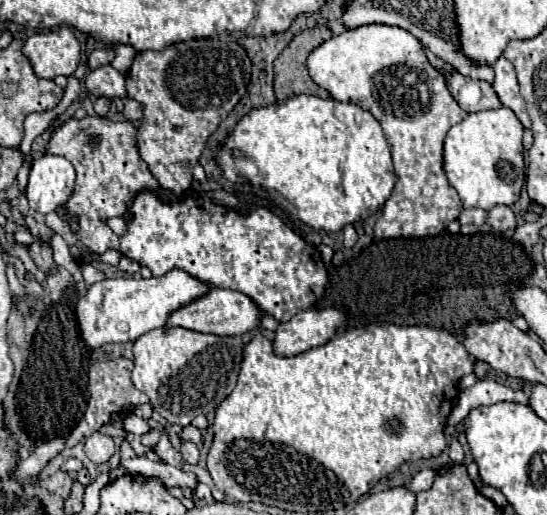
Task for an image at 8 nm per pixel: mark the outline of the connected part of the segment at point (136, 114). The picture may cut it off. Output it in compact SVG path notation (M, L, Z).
M129 98L129 100L127 100L127 104L125 104L125 108L123 108L123 114L125 114L125 118L127 118L127 120L131 120L131 122L141 120L141 118L143 118L141 104L139 104L139 102L135 102L133 98Z

